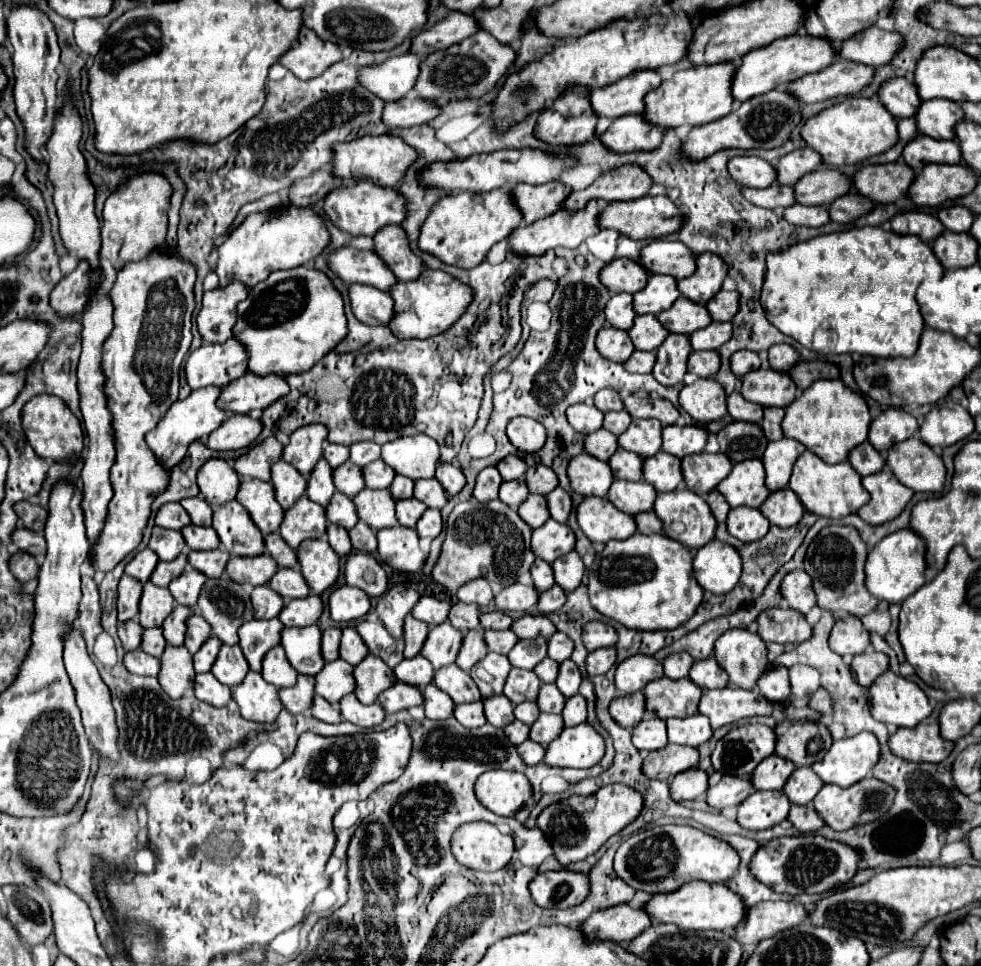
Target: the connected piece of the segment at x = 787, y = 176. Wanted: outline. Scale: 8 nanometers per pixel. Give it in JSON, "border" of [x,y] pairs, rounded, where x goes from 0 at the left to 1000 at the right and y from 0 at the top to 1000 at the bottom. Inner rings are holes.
{"border":[[[814,153],[798,161],[792,170],[792,188],[810,193],[810,186],[837,172],[837,161],[829,153]]]}

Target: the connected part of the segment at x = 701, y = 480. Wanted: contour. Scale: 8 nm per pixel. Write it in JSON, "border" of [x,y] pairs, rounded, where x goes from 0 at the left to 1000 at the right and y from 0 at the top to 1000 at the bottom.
{"border":[[[704,470],[696,474],[696,495],[702,507],[706,507],[713,513],[721,513],[735,497],[741,495],[745,489],[745,476],[741,472],[733,470]]]}

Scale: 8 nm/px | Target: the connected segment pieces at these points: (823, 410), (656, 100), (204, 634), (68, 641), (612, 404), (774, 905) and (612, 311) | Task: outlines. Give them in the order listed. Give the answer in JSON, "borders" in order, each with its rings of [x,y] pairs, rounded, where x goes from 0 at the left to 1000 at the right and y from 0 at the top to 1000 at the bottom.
{"borders":[[[[833,393],[827,402],[819,404],[808,418],[804,418],[796,441],[802,453],[817,458],[839,478],[853,480],[863,476],[863,468],[867,468],[872,460],[880,460],[884,455],[888,429],[882,412],[863,402],[857,393]]],[[[715,66],[713,70],[688,75],[657,99],[657,122],[682,135],[692,133],[694,128],[713,130],[741,120],[749,108],[749,101],[745,99],[745,75],[749,75],[749,70],[749,66]]],[[[195,638],[191,642],[191,656],[189,656],[189,671],[199,677],[215,658],[215,648],[205,638]]],[[[72,652],[70,658],[66,660],[66,675],[64,675],[64,683],[66,683],[66,692],[68,698],[72,702],[72,708],[76,712],[78,718],[78,731],[83,735],[83,743],[85,743],[85,752],[89,756],[89,764],[93,768],[93,772],[97,774],[97,778],[103,785],[115,785],[121,787],[121,772],[119,772],[119,764],[121,764],[121,756],[119,756],[119,747],[117,747],[117,735],[113,731],[113,716],[109,712],[109,708],[103,704],[99,689],[95,687],[93,679],[89,677],[87,665],[81,658],[78,652]]],[[[611,404],[607,408],[607,420],[613,427],[623,427],[623,424],[633,424],[635,422],[635,414],[631,412],[631,408],[627,404]]],[[[778,934],[761,940],[757,963],[753,967],[755,977],[774,977],[780,971],[790,969],[810,957],[817,957],[825,950],[823,940],[812,934]]],[[[625,304],[623,311],[617,317],[617,327],[623,337],[627,340],[643,340],[647,331],[647,321],[645,321],[645,306],[643,304]]]]}

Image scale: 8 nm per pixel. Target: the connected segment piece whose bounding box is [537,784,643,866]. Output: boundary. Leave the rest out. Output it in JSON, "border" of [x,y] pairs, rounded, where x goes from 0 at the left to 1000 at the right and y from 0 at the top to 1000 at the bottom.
{"border":[[[621,812],[613,814],[602,824],[580,824],[570,832],[562,832],[549,843],[547,855],[556,861],[558,870],[566,878],[568,890],[578,896],[607,884],[625,863],[643,853],[653,843],[653,839],[655,826],[651,824],[651,820],[639,816],[637,812]]]}

